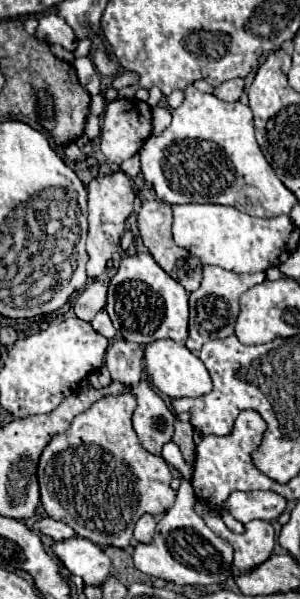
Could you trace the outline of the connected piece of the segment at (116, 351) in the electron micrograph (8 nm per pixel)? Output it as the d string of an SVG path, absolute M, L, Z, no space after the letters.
M115 339L107 349L105 365L115 381L137 385L143 373L143 347L133 341Z

